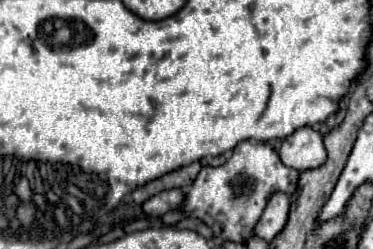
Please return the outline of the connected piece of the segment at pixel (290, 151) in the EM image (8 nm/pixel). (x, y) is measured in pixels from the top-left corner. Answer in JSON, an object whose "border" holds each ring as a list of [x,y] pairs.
{"border":[[[310,126],[298,128],[282,142],[278,154],[286,166],[298,172],[318,168],[324,164],[324,158],[326,158],[322,134]]]}

